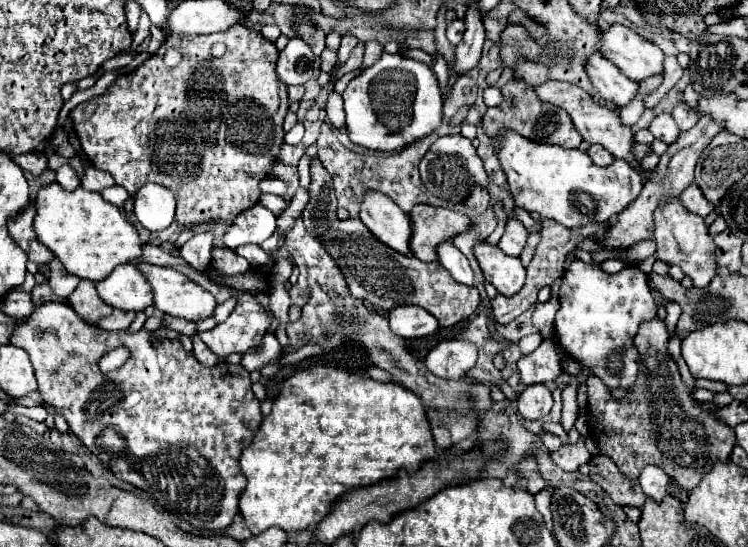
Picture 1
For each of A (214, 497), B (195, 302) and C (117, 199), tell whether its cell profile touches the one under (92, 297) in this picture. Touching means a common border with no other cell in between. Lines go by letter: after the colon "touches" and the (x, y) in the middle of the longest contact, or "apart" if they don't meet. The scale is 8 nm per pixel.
A: touches (78, 315)
B: apart
C: apart

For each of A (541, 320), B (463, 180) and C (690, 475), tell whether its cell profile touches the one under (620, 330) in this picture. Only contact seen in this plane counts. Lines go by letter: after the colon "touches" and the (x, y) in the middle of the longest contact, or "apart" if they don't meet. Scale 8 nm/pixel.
A: touches (555, 317)
B: apart
C: touches (637, 352)

